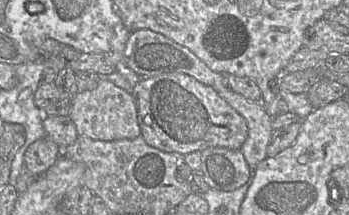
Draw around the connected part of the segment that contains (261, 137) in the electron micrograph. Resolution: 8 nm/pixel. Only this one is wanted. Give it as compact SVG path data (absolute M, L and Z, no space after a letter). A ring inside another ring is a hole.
M228 86L218 90L218 93L247 122L248 137L240 149L252 171L252 168L256 168L268 157L267 147L273 134L272 118L265 112L260 102L248 101Z

